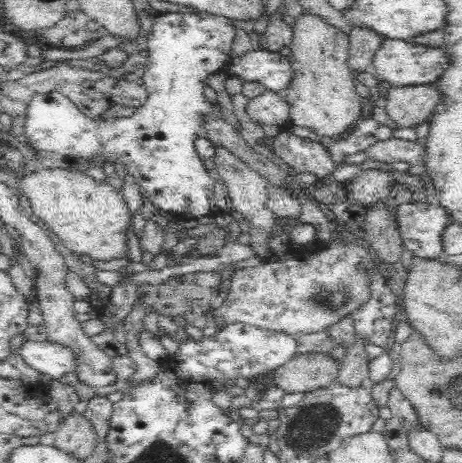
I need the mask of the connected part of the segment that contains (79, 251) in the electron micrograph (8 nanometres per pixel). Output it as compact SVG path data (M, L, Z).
M45 168L24 176L18 188L28 200L32 215L42 220L77 256L88 255L94 260L120 260L129 254L125 234L131 223L129 210L123 196L106 182L97 182L82 172Z

